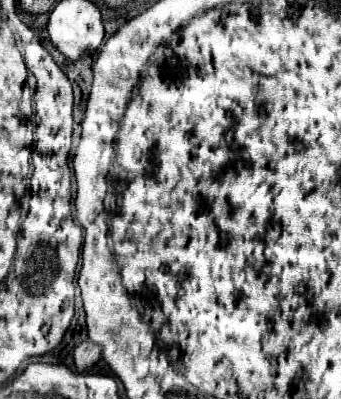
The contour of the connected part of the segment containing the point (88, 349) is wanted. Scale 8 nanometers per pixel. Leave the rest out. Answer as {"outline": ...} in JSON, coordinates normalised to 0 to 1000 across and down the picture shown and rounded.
{"outline":[[[246,852],[223,867],[217,877],[217,907],[229,917],[229,927],[252,927],[252,922],[270,922],[299,892],[299,872],[264,852]]]}

